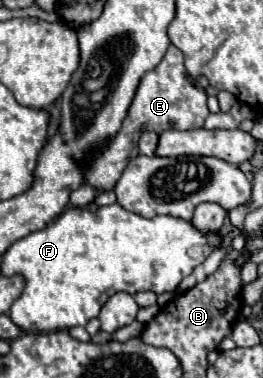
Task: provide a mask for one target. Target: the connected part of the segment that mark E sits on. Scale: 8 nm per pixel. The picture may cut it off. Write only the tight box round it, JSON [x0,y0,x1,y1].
[82,45,208,191]

